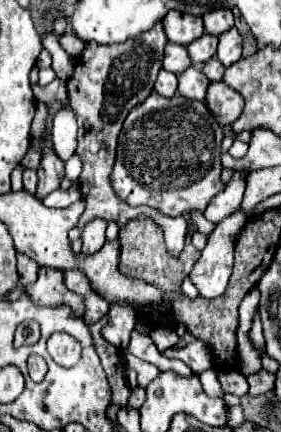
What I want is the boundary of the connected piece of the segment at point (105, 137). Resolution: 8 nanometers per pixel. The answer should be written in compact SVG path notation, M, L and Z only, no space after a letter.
M158 22L152 30L146 34L140 34L138 38L130 38L130 42L122 42L118 46L98 46L96 42L86 42L80 56L74 58L74 72L68 80L68 102L72 110L78 116L78 148L76 154L82 160L82 174L80 174L80 192L86 202L84 210L84 222L90 222L92 218L104 218L106 222L116 222L118 226L126 226L126 222L148 216L156 224L159 224L166 238L168 250L176 256L186 240L186 220L180 218L168 218L160 214L158 210L150 210L150 206L128 206L116 194L112 192L108 174L112 170L114 158L116 158L116 144L118 144L118 132L122 128L124 118L128 112L144 102L148 94L152 92L152 86L156 82L158 70L162 68L162 56L164 56L164 44L168 42L162 22Z

